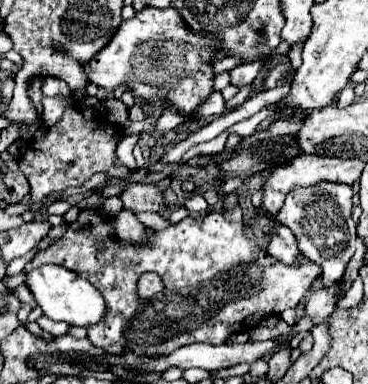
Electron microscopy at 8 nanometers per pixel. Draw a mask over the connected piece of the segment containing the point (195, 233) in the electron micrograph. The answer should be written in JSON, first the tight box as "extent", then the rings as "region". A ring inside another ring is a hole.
{"extent":[25,206,319,356],"region":[[[237,206],[231,212],[209,212],[203,220],[185,218],[161,232],[151,240],[151,244],[145,246],[121,246],[119,238],[115,236],[115,218],[103,214],[101,208],[85,208],[79,212],[79,218],[71,224],[67,224],[65,234],[51,244],[49,248],[41,250],[27,266],[25,270],[35,270],[43,264],[61,264],[69,270],[75,270],[83,278],[87,278],[105,298],[107,302],[107,314],[105,320],[87,326],[87,338],[97,348],[103,348],[105,352],[119,354],[119,352],[135,352],[137,356],[167,356],[167,352],[173,352],[175,348],[181,348],[191,342],[207,342],[207,344],[225,344],[225,340],[237,332],[249,332],[253,330],[261,318],[269,314],[281,314],[285,308],[295,308],[299,300],[305,296],[305,292],[311,288],[313,280],[319,276],[319,266],[307,258],[299,260],[297,266],[285,266],[279,264],[273,256],[269,256],[255,240],[247,238],[243,232],[243,212]],[[143,272],[157,272],[163,278],[165,290],[155,300],[155,304],[147,304],[137,296],[137,278]],[[187,290],[187,318],[135,318],[143,306],[155,306],[159,312],[163,312],[163,306],[175,306],[163,304],[163,300],[173,300],[171,296],[177,296],[179,292]]]}

